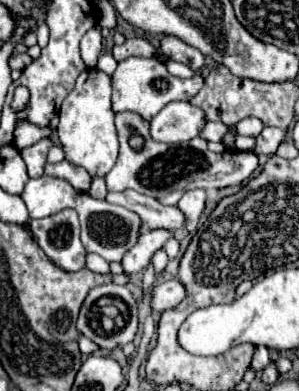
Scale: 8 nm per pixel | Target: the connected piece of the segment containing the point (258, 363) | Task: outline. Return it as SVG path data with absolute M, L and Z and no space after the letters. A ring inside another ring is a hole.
M256 347L254 349L254 357L252 357L252 363L250 363L250 369L252 371L262 371L266 365L270 363L270 357L268 357L268 349L266 347Z

